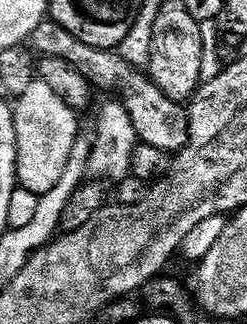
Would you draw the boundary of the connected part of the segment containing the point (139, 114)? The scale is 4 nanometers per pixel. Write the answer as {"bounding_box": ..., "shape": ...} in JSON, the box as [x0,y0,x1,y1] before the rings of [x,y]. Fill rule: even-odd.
{"bounding_box":[29,18,189,152],"shape":[[[45,18],[38,24],[29,42],[32,49],[36,53],[39,51],[42,57],[61,56],[81,72],[89,75],[96,85],[99,83],[107,88],[114,86],[117,90],[130,92],[129,100],[126,99],[124,105],[134,122],[140,141],[169,152],[178,152],[186,145],[189,138],[188,111],[178,101],[166,95],[154,79],[145,74],[143,77],[139,75],[142,73],[139,73],[138,67],[122,53],[112,49],[95,48],[50,18]]]}

